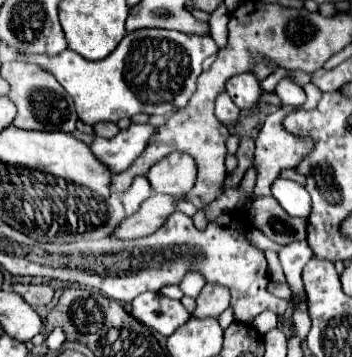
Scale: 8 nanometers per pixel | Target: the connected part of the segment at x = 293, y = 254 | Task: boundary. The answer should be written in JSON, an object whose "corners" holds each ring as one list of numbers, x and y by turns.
{"corners":[[296,242,296,244,284,246,278,252,278,256,280,256,288,286,292,291,292,304,297,306,301,296,305,293,302,271,304,266,306,266,306,262,312,258,312,250,308,248,308,244]]}

